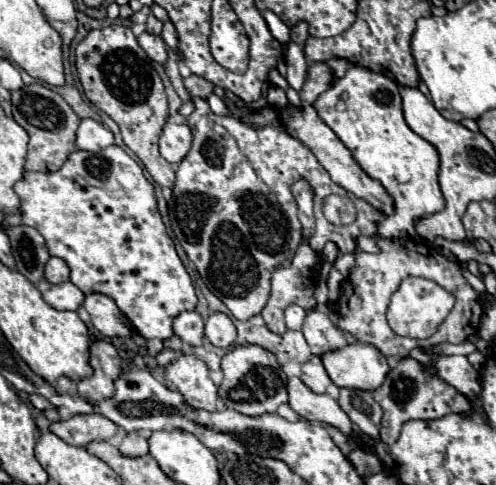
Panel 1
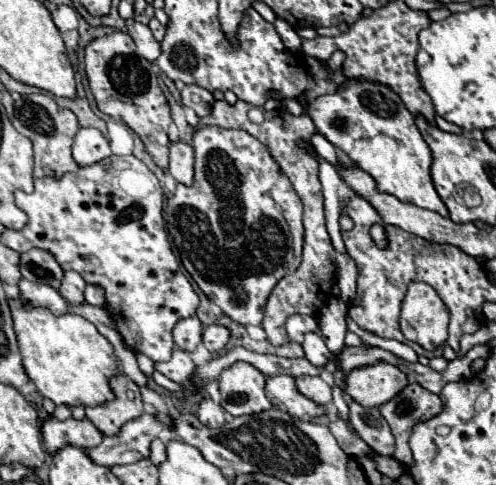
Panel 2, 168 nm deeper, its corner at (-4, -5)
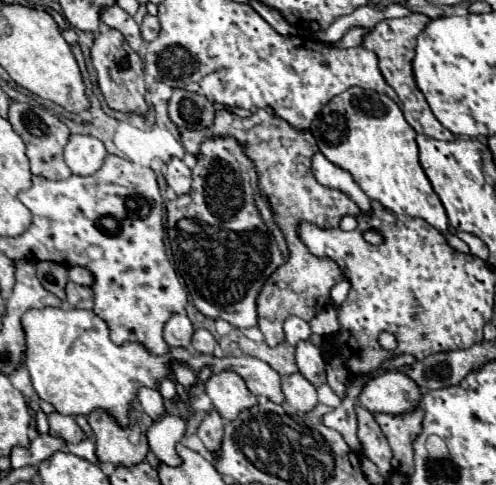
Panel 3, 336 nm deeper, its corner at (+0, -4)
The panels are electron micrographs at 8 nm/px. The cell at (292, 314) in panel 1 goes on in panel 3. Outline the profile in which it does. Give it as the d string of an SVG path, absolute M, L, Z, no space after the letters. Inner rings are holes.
M288 317L284 321L284 335L286 335L286 341L296 345L300 341L308 341L312 337L312 331L310 331L310 325L300 319L300 317Z

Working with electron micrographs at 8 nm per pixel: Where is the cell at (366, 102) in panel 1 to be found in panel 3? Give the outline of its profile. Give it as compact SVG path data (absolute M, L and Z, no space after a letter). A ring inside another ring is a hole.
M350 87L342 91L340 95L332 97L316 115L310 127L312 135L316 137L318 151L340 169L348 171L354 179L354 183L372 199L390 209L396 215L410 215L420 217L428 221L432 227L436 227L440 233L448 231L448 217L444 211L444 205L440 203L438 195L432 191L432 185L428 177L424 175L424 169L418 161L418 145L416 145L416 131L406 123L400 107L386 95L376 91L366 91L360 87Z

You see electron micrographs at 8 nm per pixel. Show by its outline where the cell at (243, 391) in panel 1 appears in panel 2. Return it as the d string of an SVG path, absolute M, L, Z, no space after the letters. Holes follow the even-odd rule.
M236 362L220 374L222 408L232 416L258 414L272 408L266 396L266 376L248 362Z

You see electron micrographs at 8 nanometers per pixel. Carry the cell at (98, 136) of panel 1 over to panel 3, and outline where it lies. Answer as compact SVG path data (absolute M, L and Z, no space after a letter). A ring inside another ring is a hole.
M70 135L68 145L64 147L64 161L74 175L88 177L94 175L106 157L106 147L100 139L88 135Z

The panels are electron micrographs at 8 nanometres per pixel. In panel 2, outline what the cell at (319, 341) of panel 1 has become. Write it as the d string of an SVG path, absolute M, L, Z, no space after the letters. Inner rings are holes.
M308 332L306 334L306 340L302 342L302 348L306 352L306 358L316 364L316 366L322 366L328 362L328 356L330 356L330 350L328 346L324 344L324 338L320 334L314 334L314 332Z

